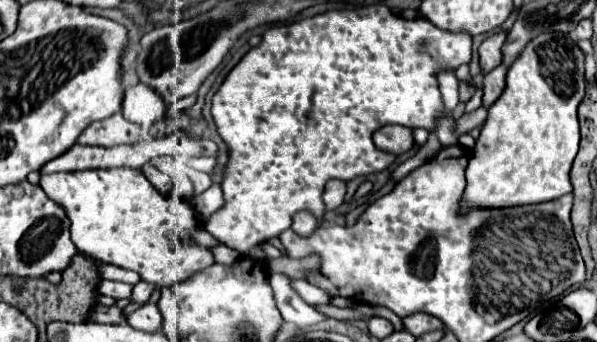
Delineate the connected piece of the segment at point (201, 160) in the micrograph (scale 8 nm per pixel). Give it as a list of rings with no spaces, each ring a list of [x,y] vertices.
[[[197,157],[197,159],[191,159],[189,165],[197,171],[205,171],[205,173],[211,173],[213,167],[215,167],[215,157]]]

